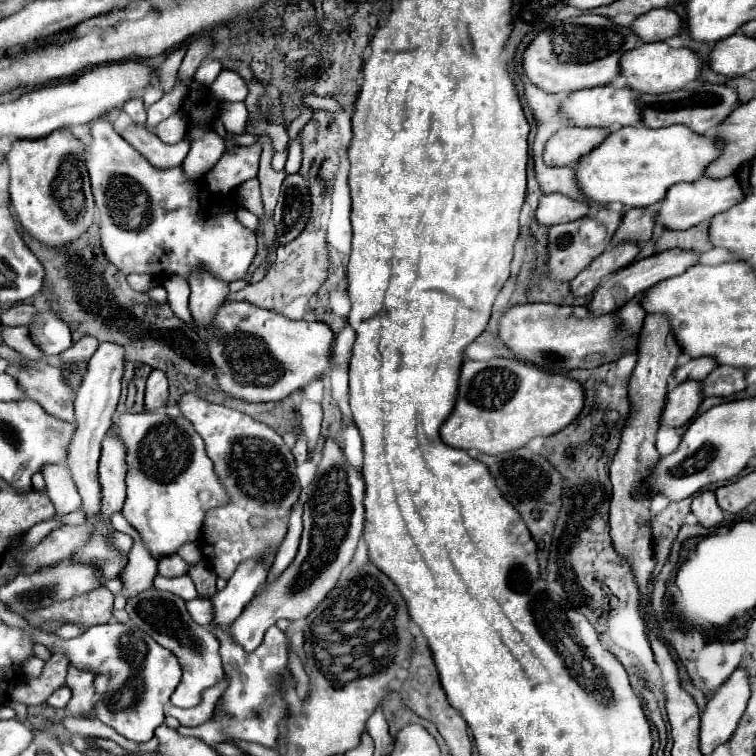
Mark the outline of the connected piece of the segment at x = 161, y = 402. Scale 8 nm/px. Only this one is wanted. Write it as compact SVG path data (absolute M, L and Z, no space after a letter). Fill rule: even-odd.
M152 371L146 383L146 401L144 401L144 411L154 411L162 409L168 403L168 379L162 371Z

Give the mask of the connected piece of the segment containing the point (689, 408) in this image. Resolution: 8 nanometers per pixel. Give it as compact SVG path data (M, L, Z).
M684 381L668 391L666 407L662 411L662 423L668 427L682 427L686 425L694 413L698 411L700 403L704 401L700 381Z

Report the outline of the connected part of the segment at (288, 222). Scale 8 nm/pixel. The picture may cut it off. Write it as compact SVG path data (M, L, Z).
M298 173L286 175L278 197L278 205L274 209L274 227L278 245L294 241L304 231L310 219L310 209L312 201L308 181Z

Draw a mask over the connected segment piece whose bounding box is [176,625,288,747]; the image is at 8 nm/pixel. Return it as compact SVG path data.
M272 625L258 651L246 655L242 647L232 639L230 627L214 627L214 637L220 641L220 655L224 663L224 671L230 675L230 687L222 695L222 711L212 715L212 719L198 727L178 727L176 731L182 737L198 737L208 745L216 745L228 739L242 739L260 743L264 747L276 747L278 737L278 723L286 717L286 703L282 693L278 691L280 673L288 671L288 649L286 649L286 635Z

